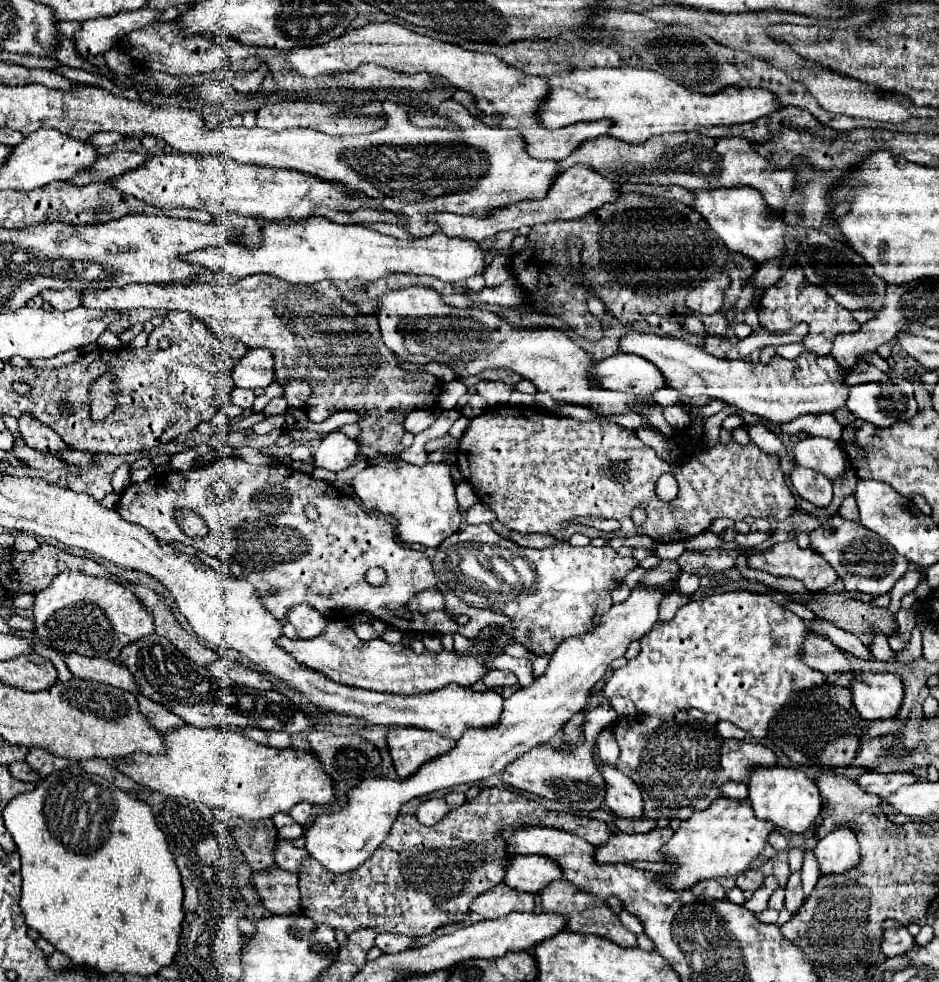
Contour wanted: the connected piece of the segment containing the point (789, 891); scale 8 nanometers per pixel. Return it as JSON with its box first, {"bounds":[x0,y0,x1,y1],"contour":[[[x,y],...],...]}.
{"bounds":[784,872,804,914],"contour":[[[792,872],[788,876],[788,882],[786,882],[786,896],[784,896],[784,908],[790,910],[792,914],[798,912],[798,908],[802,906],[804,902],[804,894],[802,894],[802,886],[800,886],[800,872]]]}

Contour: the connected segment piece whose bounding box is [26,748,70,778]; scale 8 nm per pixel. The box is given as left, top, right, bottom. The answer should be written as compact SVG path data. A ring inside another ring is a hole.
M32 748L26 756L26 762L32 766L32 770L36 770L42 778L46 778L48 774L56 772L56 770L62 770L68 766L68 758L58 758L58 756L52 756L48 754L46 750L40 750L40 748Z

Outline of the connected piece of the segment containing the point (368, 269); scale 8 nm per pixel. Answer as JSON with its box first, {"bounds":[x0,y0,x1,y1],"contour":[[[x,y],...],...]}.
{"bounds":[184,216,484,284],"contour":[[[312,216],[308,222],[264,222],[264,242],[256,250],[248,250],[242,244],[228,244],[228,246],[218,246],[218,248],[206,248],[206,250],[196,250],[184,256],[184,260],[192,264],[200,264],[208,270],[214,272],[224,272],[232,276],[234,280],[254,276],[254,274],[270,274],[276,278],[282,278],[292,284],[312,284],[320,280],[378,280],[394,272],[404,272],[404,274],[426,274],[426,276],[436,276],[442,282],[464,282],[470,276],[484,274],[484,252],[478,248],[476,242],[472,240],[460,240],[460,238],[450,238],[444,236],[444,232],[434,232],[432,236],[426,238],[408,238],[408,240],[398,240],[386,234],[380,234],[368,226],[360,224],[334,224],[326,218],[316,218]]]}

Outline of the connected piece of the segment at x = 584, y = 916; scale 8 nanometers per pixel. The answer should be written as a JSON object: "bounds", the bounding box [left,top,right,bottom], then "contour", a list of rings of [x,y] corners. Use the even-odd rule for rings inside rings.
{"bounds":[540,882,636,946],"contour":[[[552,882],[552,886],[544,886],[544,890],[540,890],[540,896],[542,896],[542,910],[554,912],[554,914],[564,914],[564,918],[568,918],[570,932],[596,934],[618,946],[636,946],[636,934],[626,930],[622,926],[620,918],[598,896],[584,894],[576,886],[570,886],[570,882]]]}

